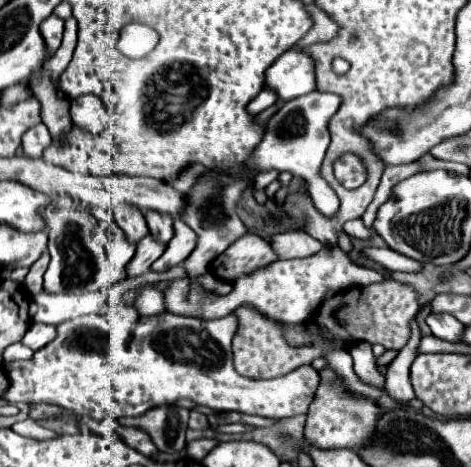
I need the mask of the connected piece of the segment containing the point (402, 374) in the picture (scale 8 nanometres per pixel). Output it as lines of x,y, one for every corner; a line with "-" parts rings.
413,321
413,331
409,343
399,351
397,359
389,363
389,371
385,377
385,393
395,399
397,403
409,403
415,399
413,387
409,383
409,367
417,355
417,345
419,345
419,327

